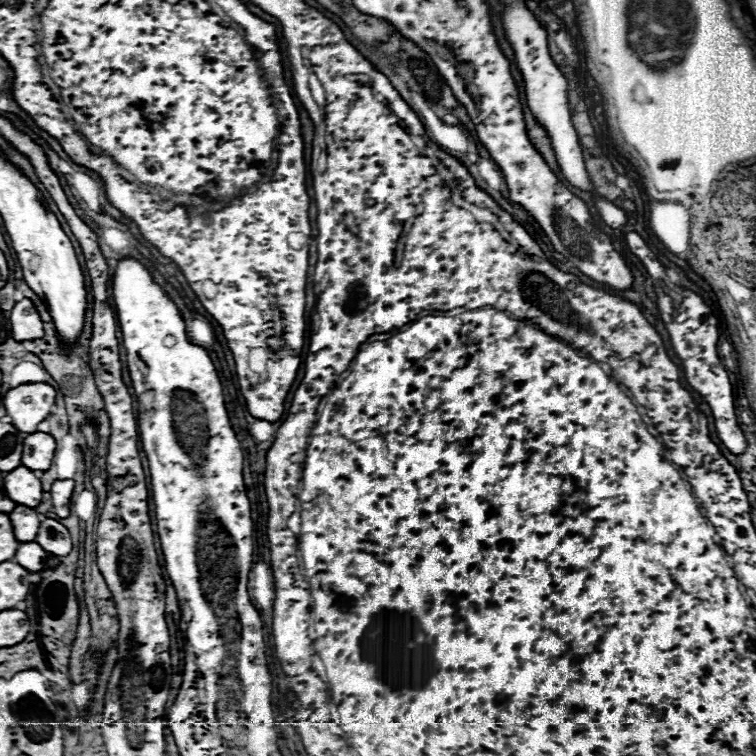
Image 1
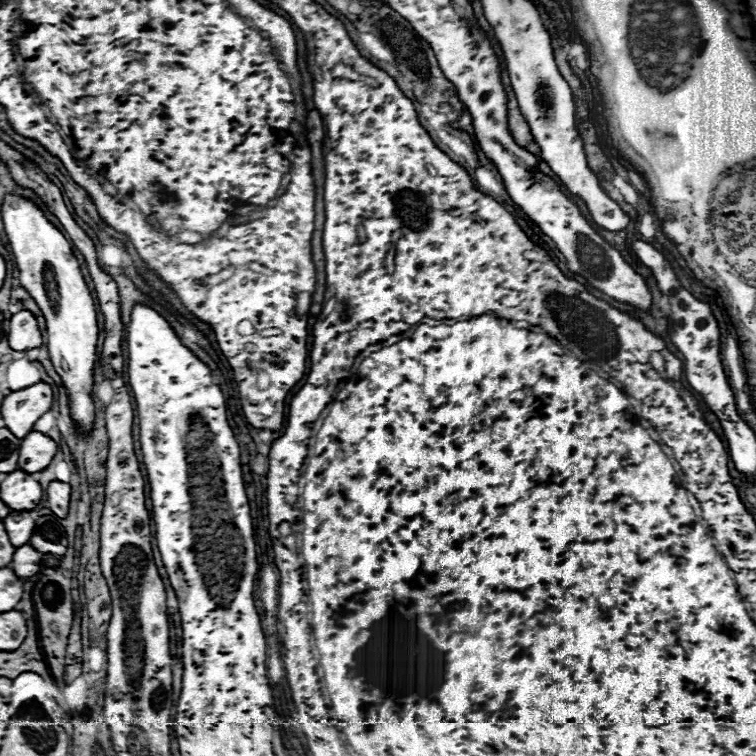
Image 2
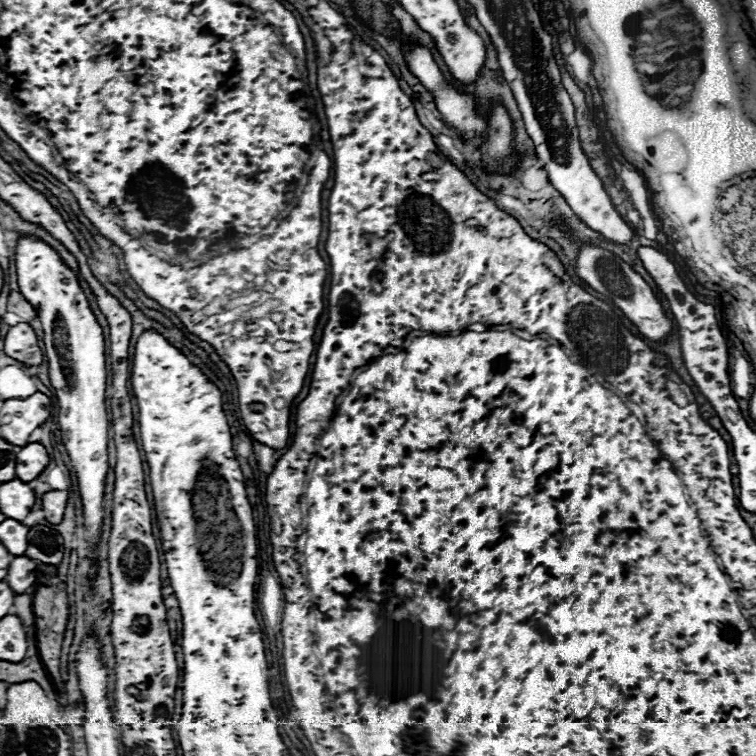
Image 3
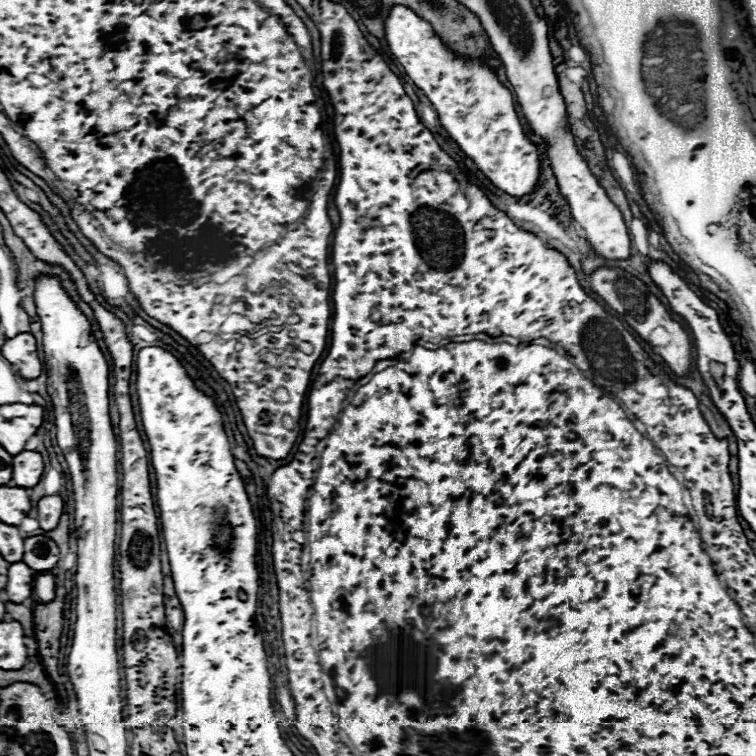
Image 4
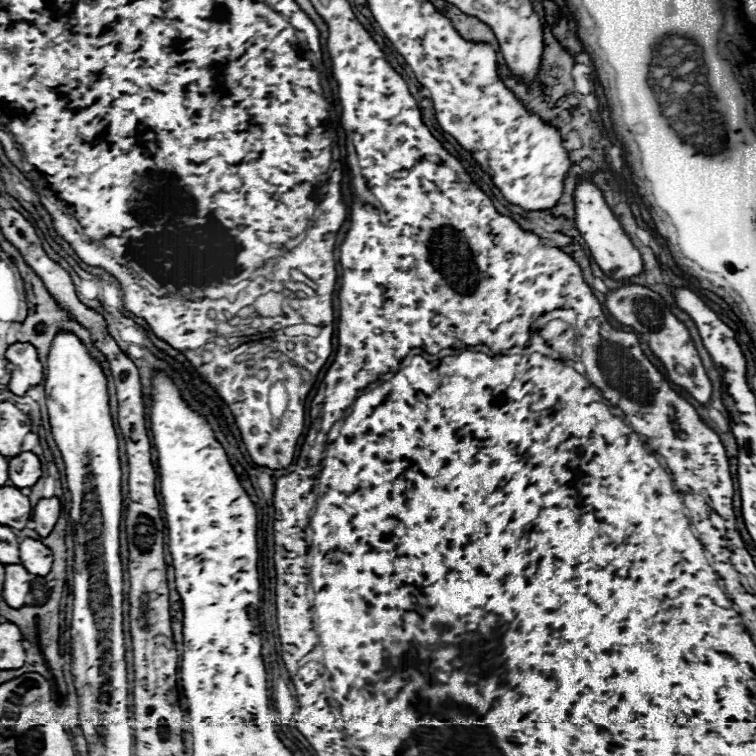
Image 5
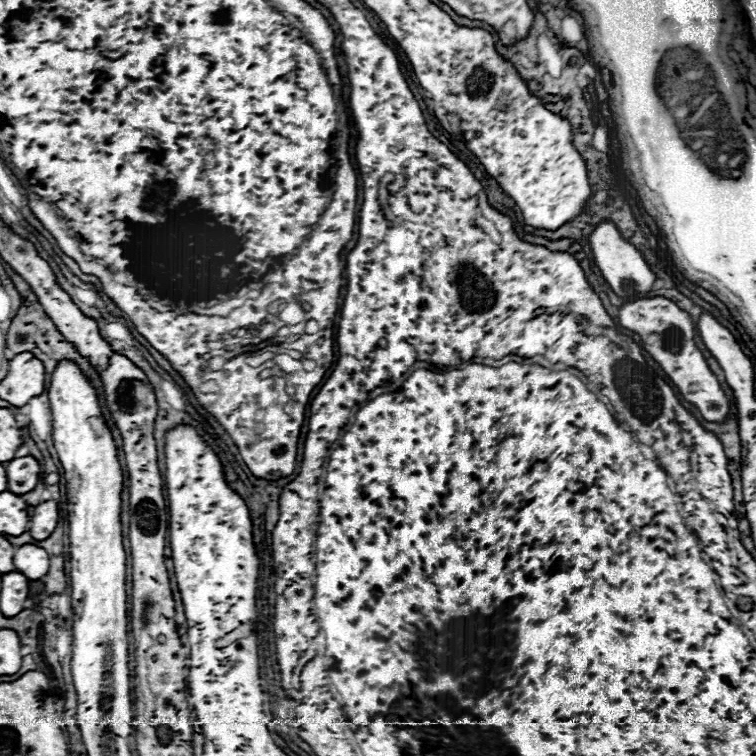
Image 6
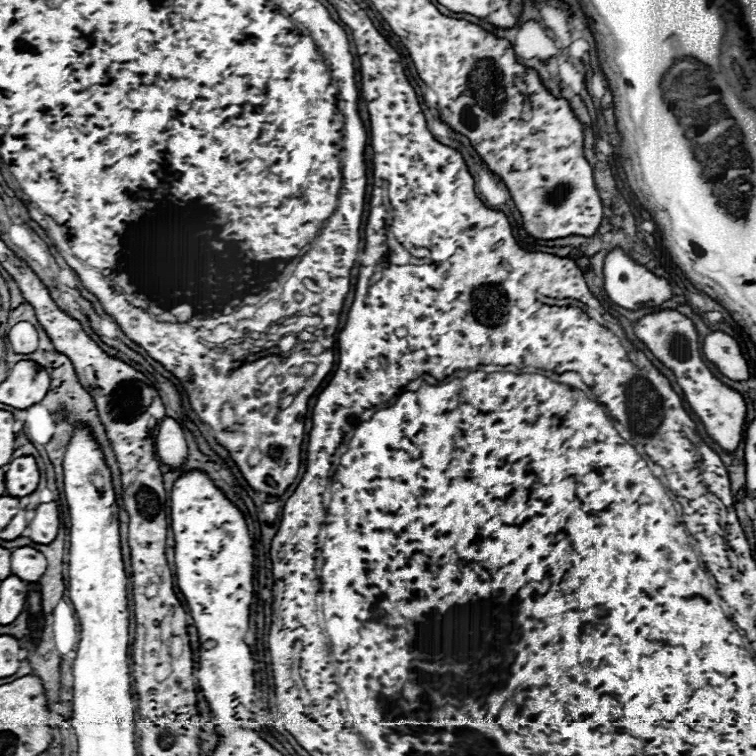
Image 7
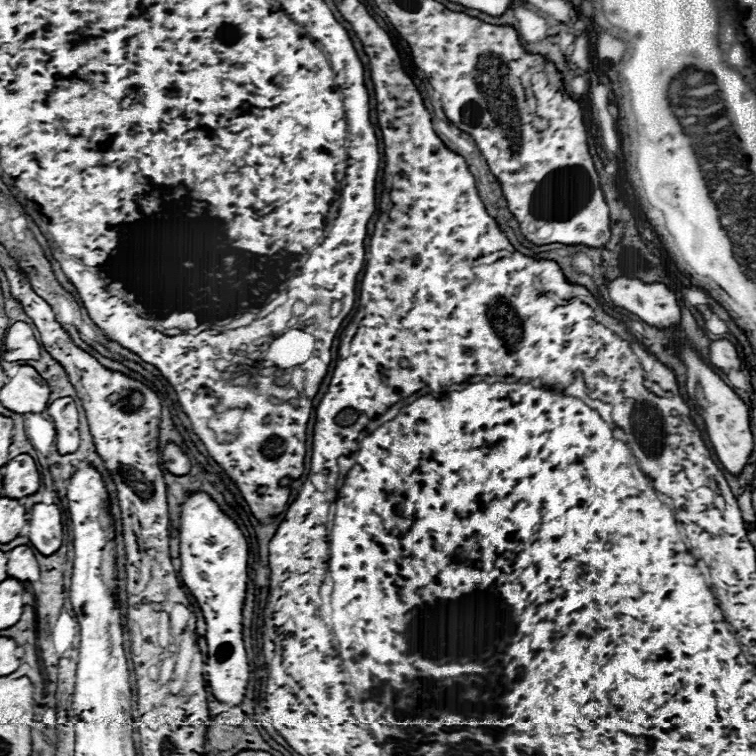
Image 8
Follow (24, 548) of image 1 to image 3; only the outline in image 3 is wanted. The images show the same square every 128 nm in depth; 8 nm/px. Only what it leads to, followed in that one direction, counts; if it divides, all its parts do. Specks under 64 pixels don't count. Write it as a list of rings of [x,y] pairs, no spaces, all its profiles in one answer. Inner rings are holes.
[[[26,554],[14,556],[6,574],[6,582],[16,594],[26,592],[28,586],[36,582],[36,562],[30,560]]]

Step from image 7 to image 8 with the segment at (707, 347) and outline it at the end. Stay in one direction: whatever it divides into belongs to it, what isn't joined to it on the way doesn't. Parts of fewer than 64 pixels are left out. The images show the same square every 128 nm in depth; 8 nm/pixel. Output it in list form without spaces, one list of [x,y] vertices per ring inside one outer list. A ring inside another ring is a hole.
[[[712,340],[710,342],[710,362],[718,366],[724,374],[730,374],[732,368],[740,370],[740,358],[730,340]]]

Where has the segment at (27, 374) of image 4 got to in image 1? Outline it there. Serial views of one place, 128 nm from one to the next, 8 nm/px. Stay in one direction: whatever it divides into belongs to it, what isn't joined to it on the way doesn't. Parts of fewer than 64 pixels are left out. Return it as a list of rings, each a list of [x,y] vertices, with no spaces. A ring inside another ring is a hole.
[[[22,298],[20,302],[16,302],[10,314],[10,322],[12,322],[12,336],[18,342],[36,340],[44,336],[42,318],[30,298]]]

